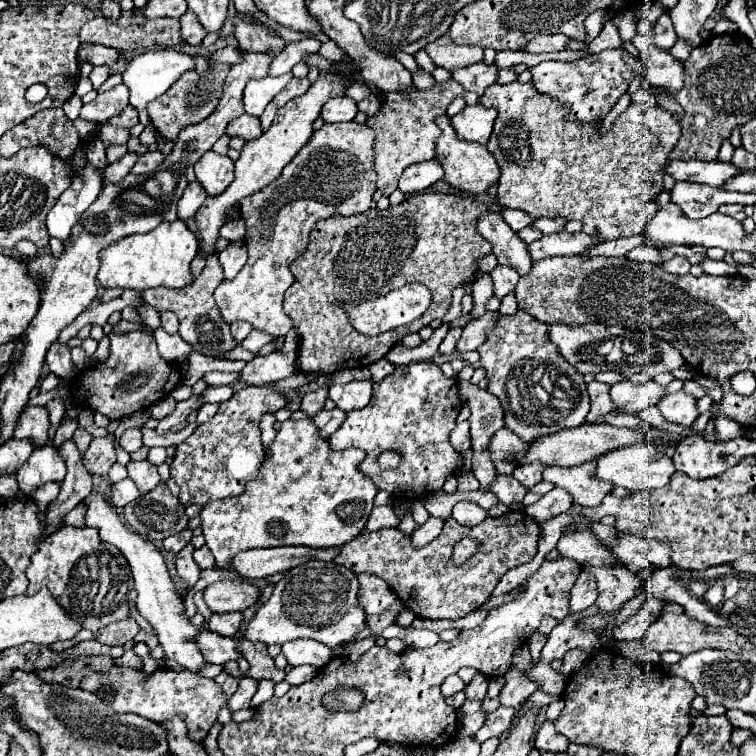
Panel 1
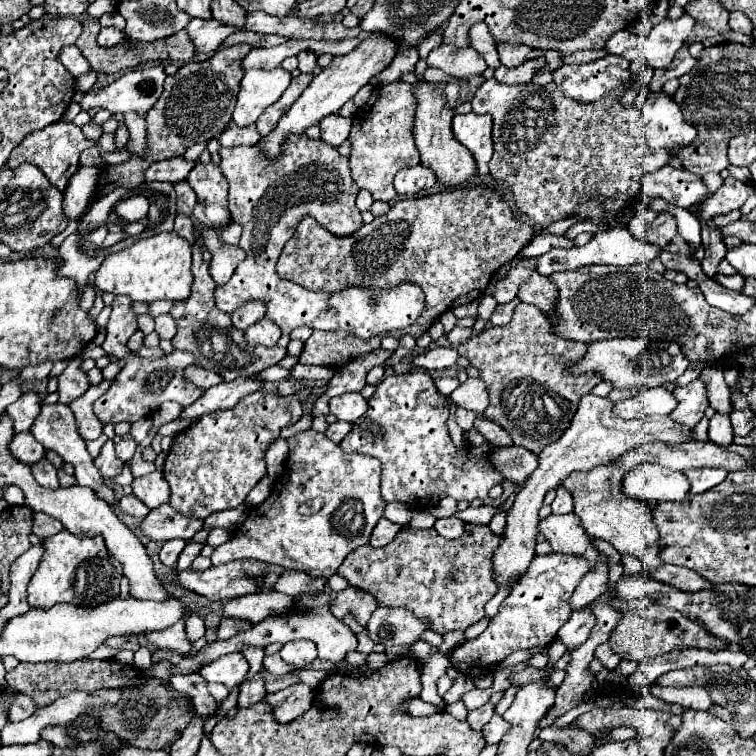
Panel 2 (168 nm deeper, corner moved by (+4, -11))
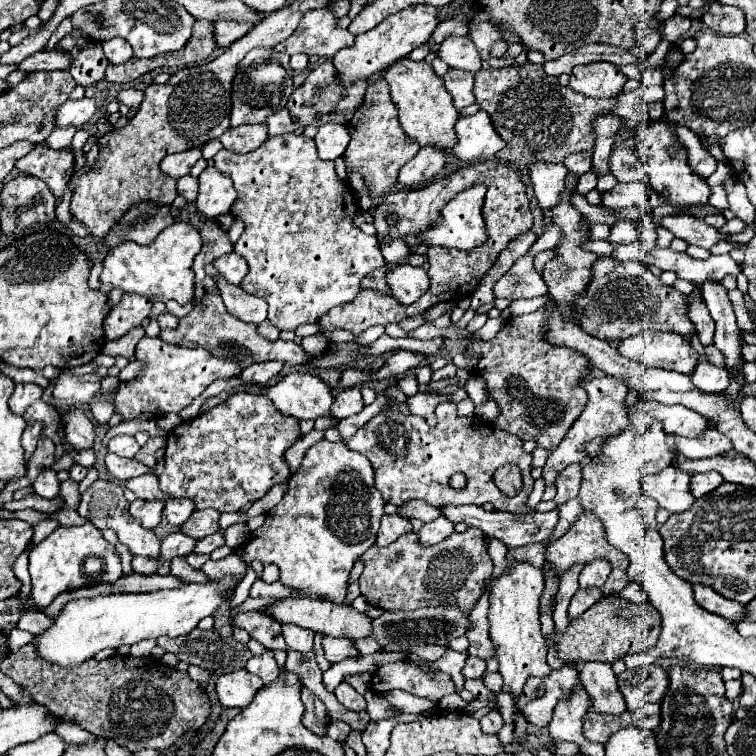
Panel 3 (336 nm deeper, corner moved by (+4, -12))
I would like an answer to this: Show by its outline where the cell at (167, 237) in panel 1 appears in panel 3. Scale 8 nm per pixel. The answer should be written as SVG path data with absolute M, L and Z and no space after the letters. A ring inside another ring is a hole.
M185 222L171 224L147 246L135 242L121 242L119 246L107 252L103 262L101 282L121 288L123 292L143 294L153 302L175 300L179 304L187 304L193 300L193 292L195 292L193 258L199 254L201 244L203 242L197 228Z

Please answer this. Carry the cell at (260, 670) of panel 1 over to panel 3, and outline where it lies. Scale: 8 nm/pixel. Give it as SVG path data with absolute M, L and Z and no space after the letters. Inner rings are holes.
M307 688L301 690L301 696L303 696L303 704L305 704L305 712L302 719L307 730L315 732L315 736L325 736L327 734L327 712L325 712L325 706L323 702Z

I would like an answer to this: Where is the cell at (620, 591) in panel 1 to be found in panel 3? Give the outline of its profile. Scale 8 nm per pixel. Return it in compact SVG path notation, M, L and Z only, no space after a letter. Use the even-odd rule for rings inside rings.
M573 666L551 672L545 678L531 676L523 686L523 692L515 700L515 708L527 718L527 722L543 728L551 722L555 704L575 688L577 680L579 672Z

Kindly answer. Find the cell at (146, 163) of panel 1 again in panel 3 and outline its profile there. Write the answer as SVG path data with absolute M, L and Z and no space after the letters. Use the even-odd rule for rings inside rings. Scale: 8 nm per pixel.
M187 150L187 152L179 152L179 154L169 154L163 158L161 162L161 170L167 172L173 178L181 178L187 176L189 170L193 168L193 164L201 158L201 150Z

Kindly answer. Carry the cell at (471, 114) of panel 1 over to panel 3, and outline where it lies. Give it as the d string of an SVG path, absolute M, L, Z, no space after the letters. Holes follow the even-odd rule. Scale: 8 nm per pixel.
M477 112L473 116L463 116L455 124L457 144L453 156L461 162L475 162L493 158L505 144L495 132L487 112Z

